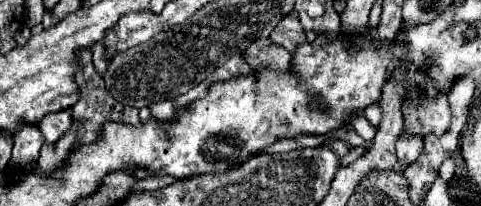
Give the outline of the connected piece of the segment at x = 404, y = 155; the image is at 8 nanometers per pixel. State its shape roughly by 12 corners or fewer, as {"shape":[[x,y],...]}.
{"shape":[[405,136],[397,142],[401,172],[419,158],[423,138]]}

